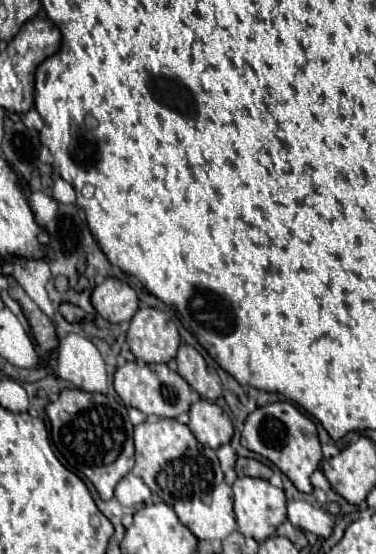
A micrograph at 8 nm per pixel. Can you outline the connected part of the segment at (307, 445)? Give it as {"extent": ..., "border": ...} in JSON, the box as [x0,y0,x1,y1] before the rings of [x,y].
{"extent":[241,401,323,493],"border":[[[277,401],[277,403],[255,409],[245,419],[245,427],[241,433],[241,445],[245,449],[255,451],[261,457],[269,459],[273,465],[277,465],[281,469],[281,473],[285,473],[289,477],[289,481],[301,493],[313,491],[309,477],[319,469],[319,465],[323,461],[323,453],[321,453],[315,423],[307,415],[303,415],[295,405],[291,405],[287,401]]]}

